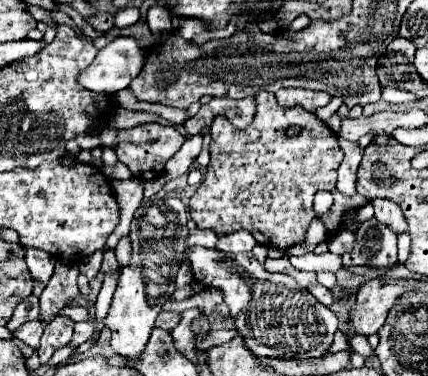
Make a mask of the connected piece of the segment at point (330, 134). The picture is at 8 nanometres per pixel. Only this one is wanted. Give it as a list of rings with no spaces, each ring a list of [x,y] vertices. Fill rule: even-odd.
[[[260,91],[256,95],[258,111],[254,117],[254,123],[240,131],[232,129],[232,123],[224,115],[216,115],[210,125],[210,165],[206,169],[206,177],[198,191],[190,199],[190,217],[198,225],[198,229],[212,229],[216,235],[228,235],[238,229],[246,229],[254,235],[254,239],[260,245],[276,247],[276,249],[287,250],[304,241],[306,229],[310,221],[316,217],[312,209],[312,199],[316,191],[330,191],[334,195],[334,205],[328,213],[324,213],[320,219],[326,225],[328,235],[334,235],[340,229],[340,223],[344,221],[344,215],[360,209],[366,205],[366,199],[360,195],[346,197],[336,191],[336,171],[340,167],[340,161],[344,159],[344,153],[340,153],[340,145],[336,139],[336,133],[320,121],[314,113],[306,113],[302,107],[284,109],[276,103],[274,93]],[[288,127],[298,127],[300,133],[296,137],[286,135]]]

